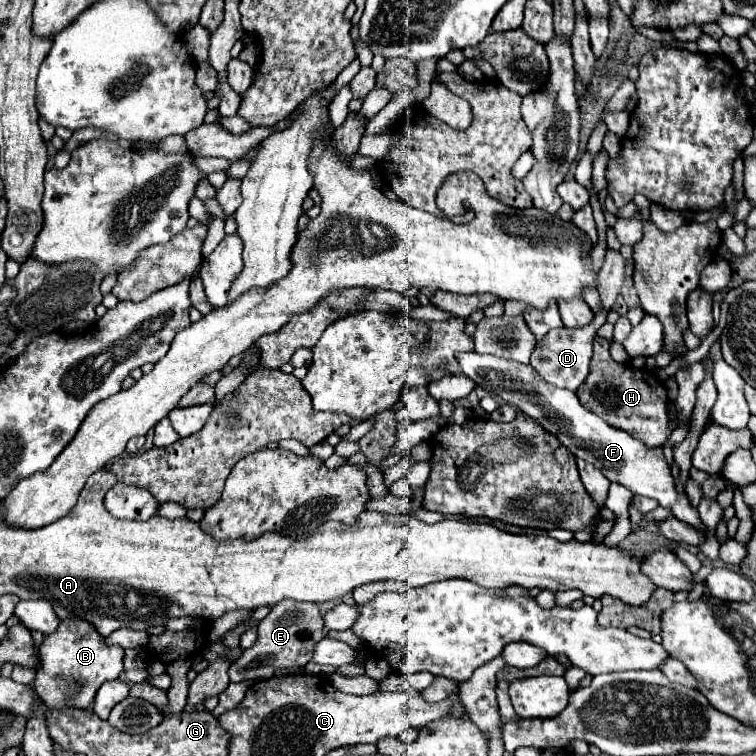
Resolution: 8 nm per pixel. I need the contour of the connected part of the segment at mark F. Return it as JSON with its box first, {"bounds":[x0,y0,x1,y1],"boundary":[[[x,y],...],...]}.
{"bounds":[458,351,708,535],"boundary":[[[476,351],[458,355],[458,363],[464,375],[470,377],[478,387],[486,389],[490,395],[500,395],[500,403],[506,403],[516,411],[532,417],[540,427],[554,435],[574,457],[580,457],[600,469],[608,481],[620,483],[636,495],[656,499],[662,507],[670,509],[676,519],[692,525],[702,535],[708,535],[706,525],[698,515],[698,509],[690,505],[686,495],[676,491],[676,483],[670,475],[670,467],[666,463],[662,447],[646,447],[642,441],[634,439],[626,431],[608,425],[592,411],[586,411],[578,401],[576,393],[550,385],[530,365],[514,363],[512,359],[502,359],[494,355],[478,355]]]}

